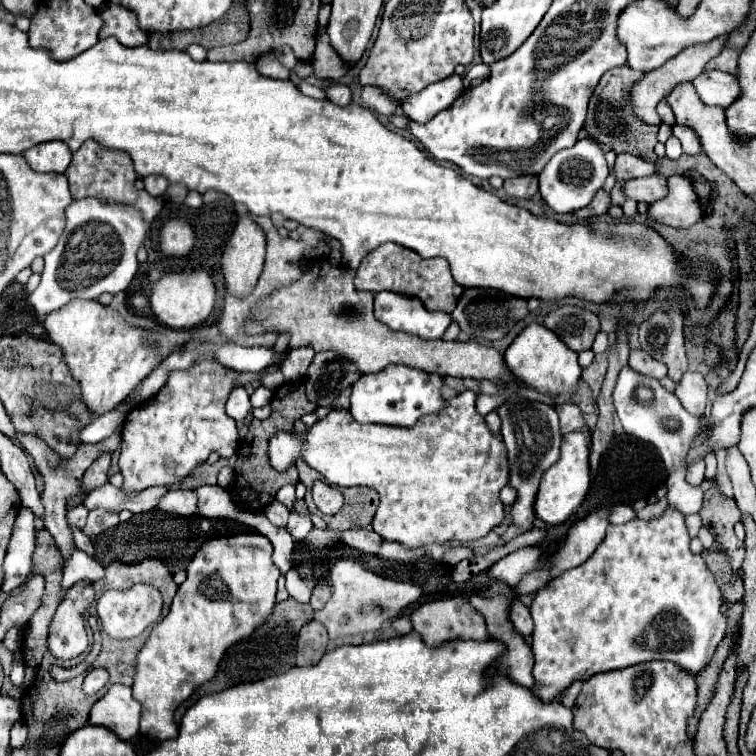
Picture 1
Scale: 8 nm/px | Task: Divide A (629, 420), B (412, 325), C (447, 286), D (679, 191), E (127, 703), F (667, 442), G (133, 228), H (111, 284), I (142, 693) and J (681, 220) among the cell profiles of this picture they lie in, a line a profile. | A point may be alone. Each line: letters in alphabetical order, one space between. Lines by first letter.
A F
B
C
D J
E
G H
I

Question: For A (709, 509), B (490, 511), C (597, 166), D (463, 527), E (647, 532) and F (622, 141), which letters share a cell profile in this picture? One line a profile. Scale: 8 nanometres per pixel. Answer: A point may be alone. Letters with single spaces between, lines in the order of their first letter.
A
B D
C
E
F

